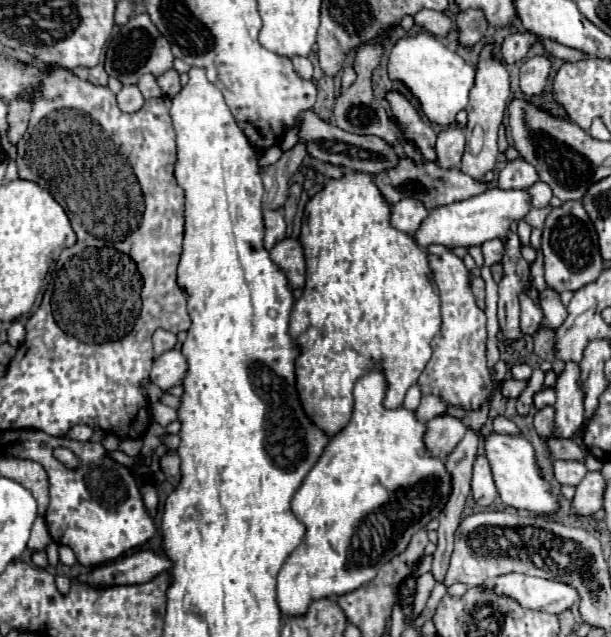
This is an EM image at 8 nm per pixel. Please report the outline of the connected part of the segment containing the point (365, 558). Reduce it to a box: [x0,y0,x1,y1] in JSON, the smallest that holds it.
[278,368,452,616]

